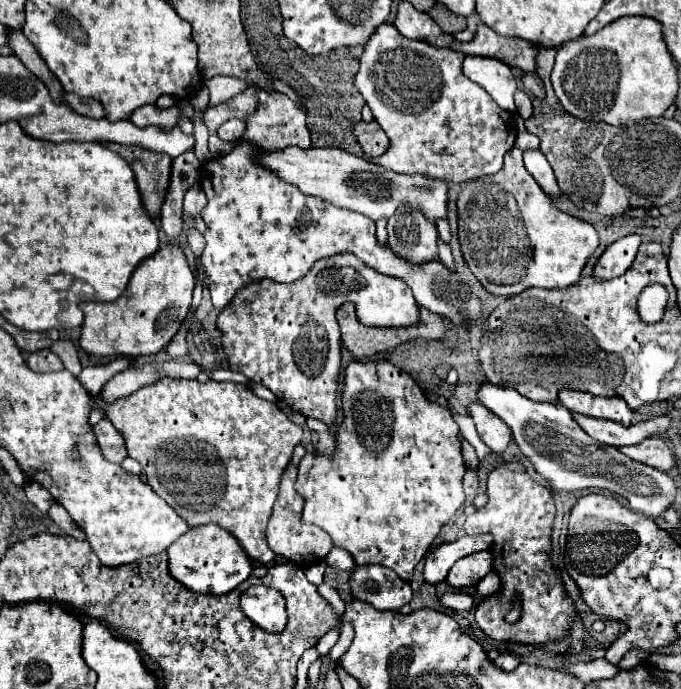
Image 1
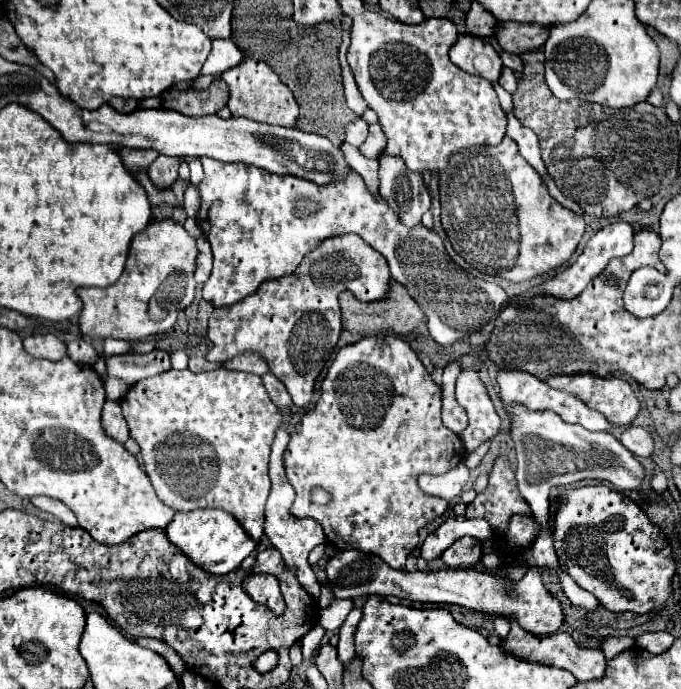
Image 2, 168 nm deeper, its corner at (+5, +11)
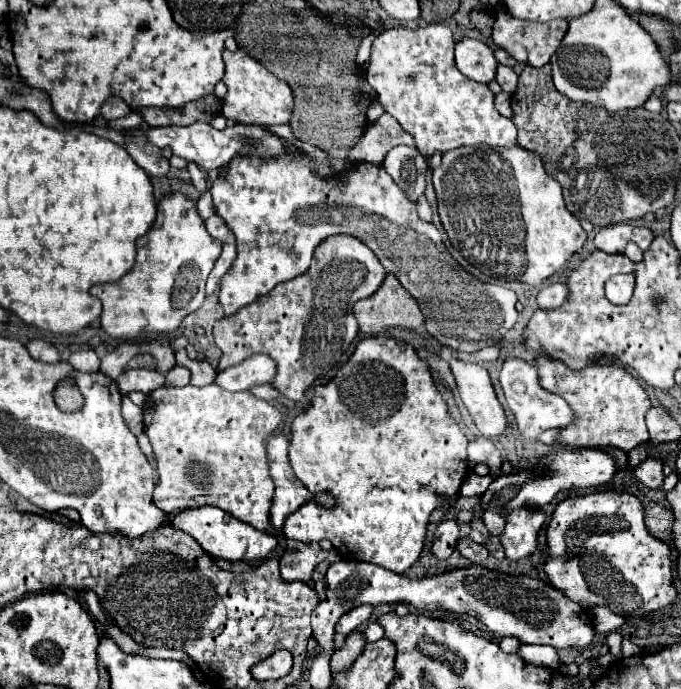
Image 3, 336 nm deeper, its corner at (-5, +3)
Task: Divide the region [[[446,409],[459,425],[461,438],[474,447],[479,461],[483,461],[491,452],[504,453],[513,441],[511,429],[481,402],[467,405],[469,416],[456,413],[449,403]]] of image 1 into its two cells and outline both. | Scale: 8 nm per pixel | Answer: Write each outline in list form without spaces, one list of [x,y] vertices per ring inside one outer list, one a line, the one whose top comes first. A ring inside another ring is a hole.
[[[481,402],[467,405],[468,415],[473,419],[477,434],[485,446],[495,454],[504,453],[512,442],[512,431],[495,413]]]
[[[447,403],[446,409],[448,409],[450,414],[452,414],[452,417],[454,417],[455,423],[459,425],[461,438],[467,440],[469,444],[474,447],[477,452],[477,457],[479,457],[479,461],[483,461],[483,459],[485,459],[492,451],[485,446],[485,443],[483,443],[481,437],[477,434],[473,419],[471,419],[470,416],[456,413],[449,403]]]

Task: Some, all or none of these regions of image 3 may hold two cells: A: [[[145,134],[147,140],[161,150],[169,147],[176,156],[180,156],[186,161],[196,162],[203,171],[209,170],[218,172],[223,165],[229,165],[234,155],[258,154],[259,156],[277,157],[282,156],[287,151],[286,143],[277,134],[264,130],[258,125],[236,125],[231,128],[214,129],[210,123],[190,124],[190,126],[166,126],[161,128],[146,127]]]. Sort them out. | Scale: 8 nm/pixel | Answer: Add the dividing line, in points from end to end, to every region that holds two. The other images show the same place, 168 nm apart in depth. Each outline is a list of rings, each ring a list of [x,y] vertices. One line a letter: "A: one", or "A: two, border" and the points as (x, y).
A: one

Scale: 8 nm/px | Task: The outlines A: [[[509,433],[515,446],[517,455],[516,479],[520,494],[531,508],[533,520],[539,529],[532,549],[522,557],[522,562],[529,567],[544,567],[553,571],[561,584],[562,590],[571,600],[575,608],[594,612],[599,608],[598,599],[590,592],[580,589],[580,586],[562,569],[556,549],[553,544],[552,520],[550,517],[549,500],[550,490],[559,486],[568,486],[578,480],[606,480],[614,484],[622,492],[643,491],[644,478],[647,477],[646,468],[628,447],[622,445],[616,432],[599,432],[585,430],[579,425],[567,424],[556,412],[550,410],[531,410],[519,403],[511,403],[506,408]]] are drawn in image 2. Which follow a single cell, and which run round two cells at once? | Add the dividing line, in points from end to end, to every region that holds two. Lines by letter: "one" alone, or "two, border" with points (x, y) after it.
A: one

